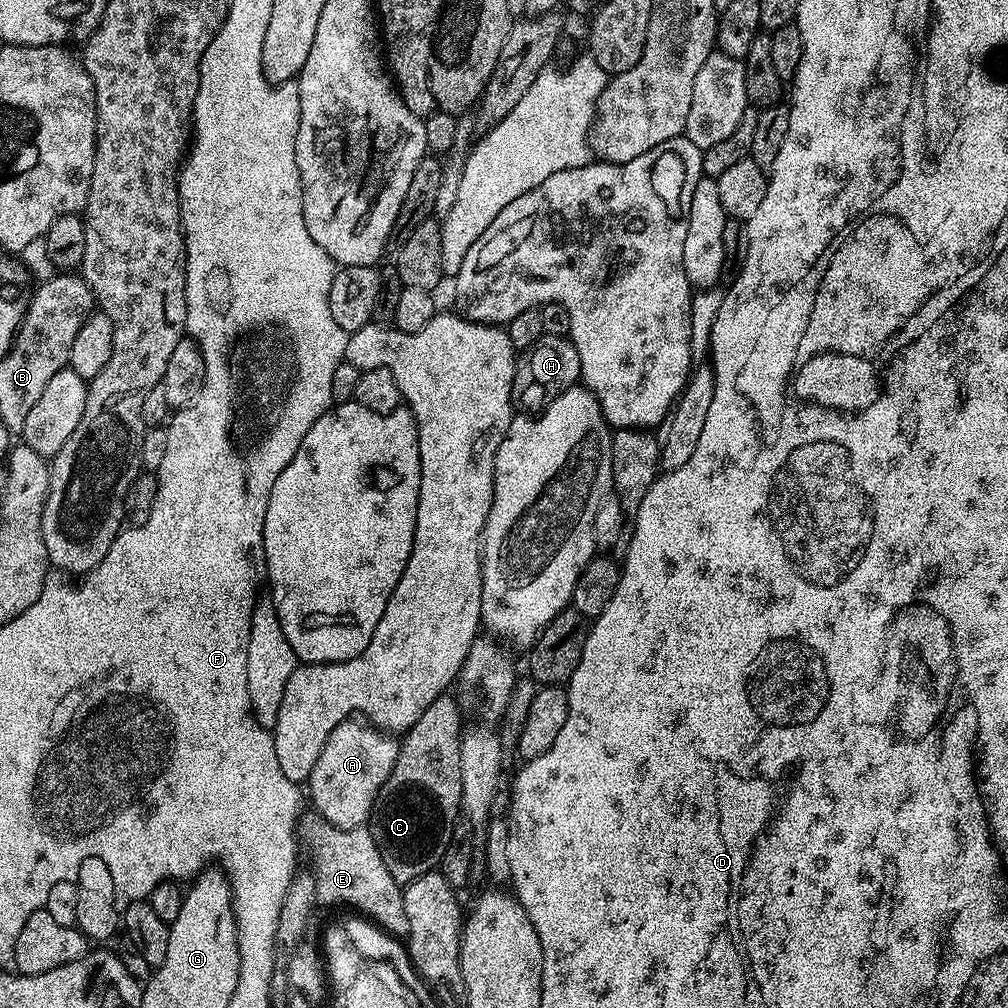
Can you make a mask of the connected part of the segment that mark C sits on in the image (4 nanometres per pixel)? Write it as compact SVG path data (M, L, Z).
M444 693L430 702L430 706L426 708L425 713L418 718L418 722L405 732L403 738L400 740L400 753L394 762L394 770L390 770L390 778L386 778L384 785L378 790L376 801L372 807L372 814L370 817L370 831L374 842L378 846L378 850L382 854L382 862L386 862L386 870L390 870L390 878L394 878L394 882L398 885L409 884L414 882L414 878L418 878L422 874L439 869L440 859L446 854L446 850L452 844L452 829L456 827L458 821L462 816L462 805L460 799L462 798L462 762L460 761L460 742L464 733L464 725L462 726L462 713L459 701L451 697L451 693Z

